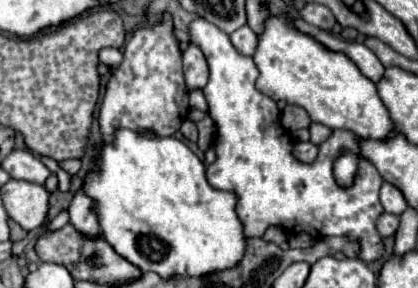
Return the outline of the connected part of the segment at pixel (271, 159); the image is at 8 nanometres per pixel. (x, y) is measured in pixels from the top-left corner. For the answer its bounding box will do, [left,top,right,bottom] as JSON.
[187,18,383,260]

